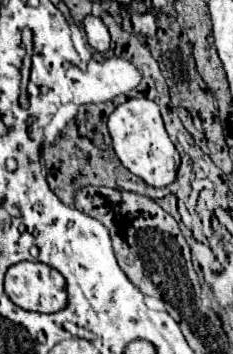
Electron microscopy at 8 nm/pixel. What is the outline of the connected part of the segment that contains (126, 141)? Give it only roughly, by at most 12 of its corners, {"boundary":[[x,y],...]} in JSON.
{"boundary":[[152,100],[108,116],[120,162],[146,184],[174,182],[180,154]]}

